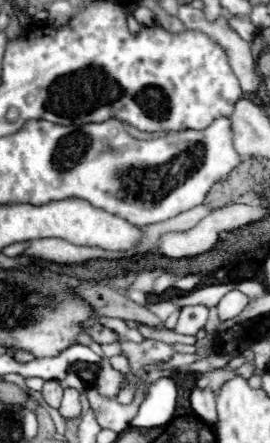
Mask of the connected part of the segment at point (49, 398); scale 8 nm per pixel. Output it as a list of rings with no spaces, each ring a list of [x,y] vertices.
[[[46,381],[44,385],[46,385],[46,387],[42,389],[44,401],[46,401],[50,407],[58,409],[58,407],[60,407],[60,399],[62,399],[62,387],[56,385],[56,381]]]

